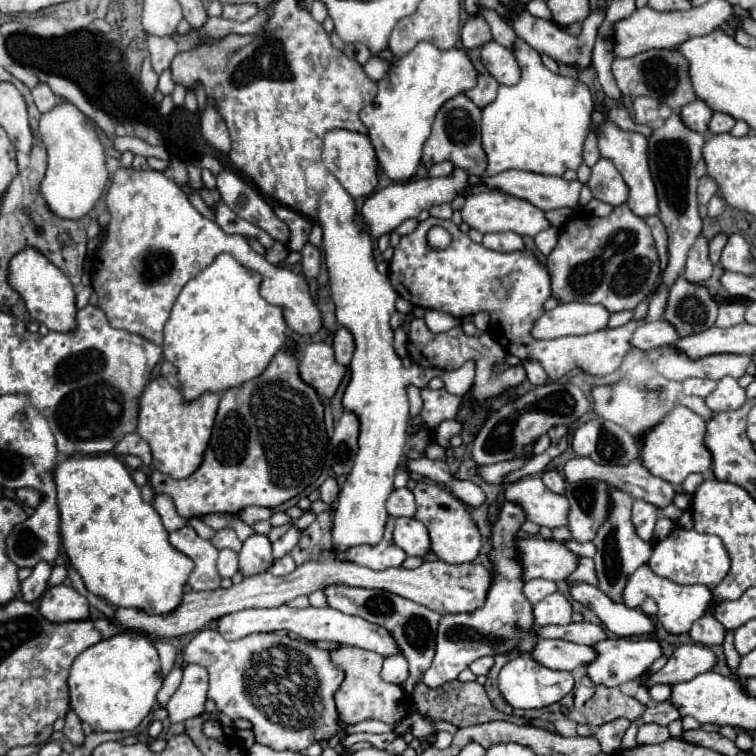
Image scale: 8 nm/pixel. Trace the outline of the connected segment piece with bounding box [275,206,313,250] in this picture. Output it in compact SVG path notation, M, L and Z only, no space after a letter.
M277 206L275 208L277 216L289 226L291 230L291 240L287 244L287 250L301 250L305 244L307 244L307 238L309 238L309 232L311 232L311 220L297 214L295 210L291 208L285 208L285 206Z

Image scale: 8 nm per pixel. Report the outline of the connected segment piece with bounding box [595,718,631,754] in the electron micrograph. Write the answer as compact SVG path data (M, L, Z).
M621 718L621 720L613 720L613 722L607 722L607 724L597 728L595 738L601 742L601 748L603 748L605 754L613 754L613 752L619 750L623 734L629 728L629 724L631 724L629 720Z

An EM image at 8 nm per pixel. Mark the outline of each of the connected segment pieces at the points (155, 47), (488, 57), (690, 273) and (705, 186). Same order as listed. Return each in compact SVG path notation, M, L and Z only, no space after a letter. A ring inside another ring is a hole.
M149 36L149 54L151 54L153 70L161 74L165 68L171 66L173 58L179 54L179 46L171 36L165 36L165 38Z
M489 42L481 48L481 60L487 68L487 72L499 82L499 84L507 84L507 86L513 86L519 82L521 78L521 68L517 64L517 58L515 54L497 44L497 42Z
M699 236L693 248L689 250L683 276L693 284L703 284L705 280L711 278L711 272L713 266L709 264L709 242L703 236Z
M711 176L699 178L699 190L697 190L699 204L707 204L713 194L717 194L717 184L715 184L715 180L713 180Z

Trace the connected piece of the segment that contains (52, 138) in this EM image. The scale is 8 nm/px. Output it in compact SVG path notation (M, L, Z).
M59 102L51 112L41 116L39 134L49 154L47 172L41 180L39 192L53 214L67 220L79 220L97 204L107 184L105 150L95 132L95 126L71 102Z

